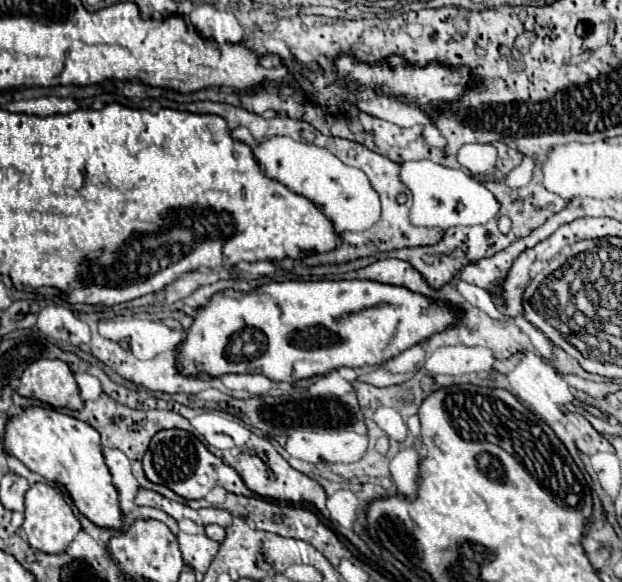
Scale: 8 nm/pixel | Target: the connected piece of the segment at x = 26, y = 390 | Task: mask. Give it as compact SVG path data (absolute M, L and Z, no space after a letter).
M41 358L28 364L17 392L21 396L41 400L53 408L81 410L83 406L71 368L59 359Z

